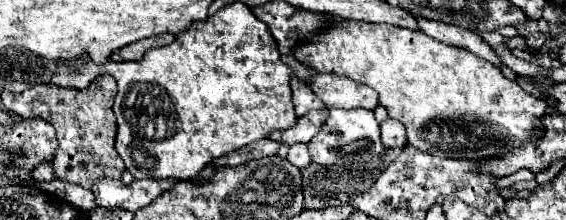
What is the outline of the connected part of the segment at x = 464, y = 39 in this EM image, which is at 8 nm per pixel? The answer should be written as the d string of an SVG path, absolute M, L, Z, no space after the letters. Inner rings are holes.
M414 16L414 18L418 20L420 32L428 34L430 38L436 38L436 40L450 44L450 46L466 48L466 50L474 52L476 56L480 56L492 64L500 64L500 58L496 56L496 52L472 30L464 30L464 28L454 26L454 24L442 24L438 20L426 20L424 16Z

